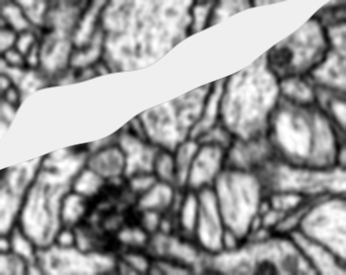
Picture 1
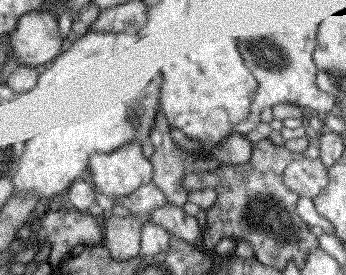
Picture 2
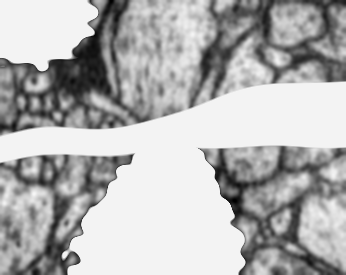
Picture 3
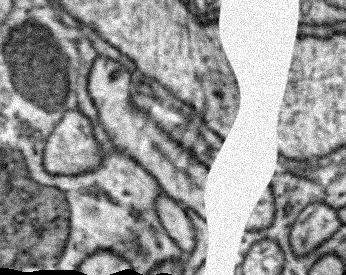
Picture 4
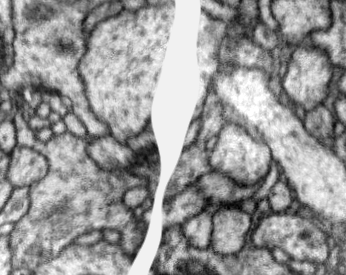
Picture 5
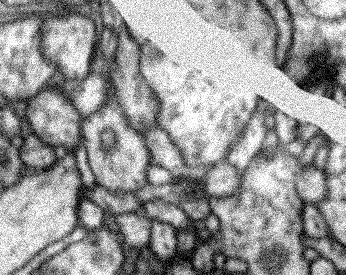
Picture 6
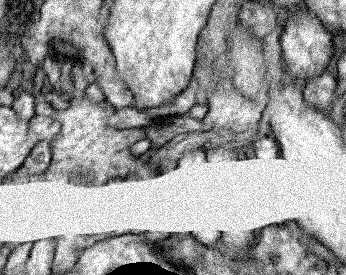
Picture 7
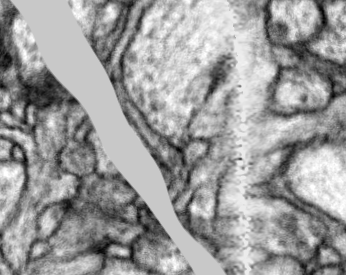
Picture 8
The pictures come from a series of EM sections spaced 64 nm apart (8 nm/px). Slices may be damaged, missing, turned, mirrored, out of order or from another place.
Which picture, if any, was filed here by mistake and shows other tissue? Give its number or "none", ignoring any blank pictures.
4

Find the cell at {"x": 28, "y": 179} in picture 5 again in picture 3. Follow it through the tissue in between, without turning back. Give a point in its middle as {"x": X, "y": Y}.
{"x": 72, "y": 181}

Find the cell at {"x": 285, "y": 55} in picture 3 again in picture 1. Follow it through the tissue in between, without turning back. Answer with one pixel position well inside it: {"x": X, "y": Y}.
{"x": 295, "y": 88}

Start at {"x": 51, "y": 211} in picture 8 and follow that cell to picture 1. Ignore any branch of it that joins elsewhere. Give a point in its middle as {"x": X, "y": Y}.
{"x": 78, "y": 204}

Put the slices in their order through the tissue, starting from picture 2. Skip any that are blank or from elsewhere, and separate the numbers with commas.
2, 5, 7, 6, 3, 8, 1

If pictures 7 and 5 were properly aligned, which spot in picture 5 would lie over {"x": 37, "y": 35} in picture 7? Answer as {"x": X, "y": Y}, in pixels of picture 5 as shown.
{"x": 13, "y": 69}

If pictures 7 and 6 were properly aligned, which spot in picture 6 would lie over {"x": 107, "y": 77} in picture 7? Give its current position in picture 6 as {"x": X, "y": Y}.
{"x": 261, "y": 126}

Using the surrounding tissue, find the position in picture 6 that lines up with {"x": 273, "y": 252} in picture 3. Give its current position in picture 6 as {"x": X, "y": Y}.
{"x": 101, "y": 235}

